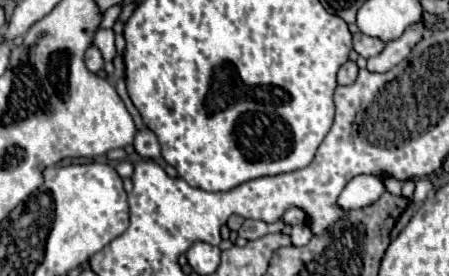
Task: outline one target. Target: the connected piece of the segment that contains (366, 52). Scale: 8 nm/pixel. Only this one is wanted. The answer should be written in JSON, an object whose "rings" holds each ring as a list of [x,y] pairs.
{"rings":[[[357,32],[353,34],[353,50],[363,56],[363,58],[371,58],[371,56],[377,56],[381,50],[383,50],[383,42],[377,40],[377,38],[371,38],[371,36],[365,36],[363,32]]]}

